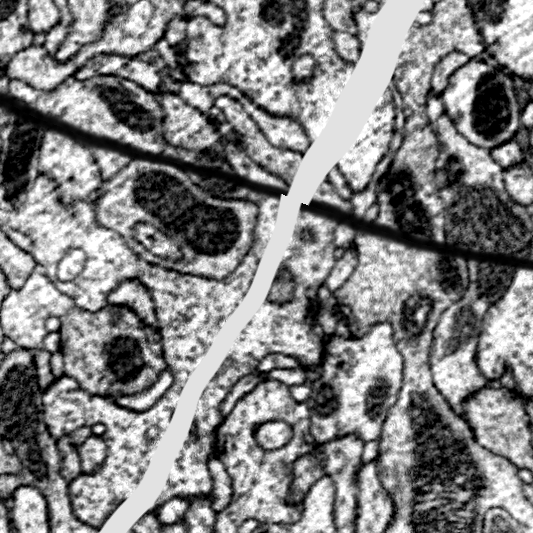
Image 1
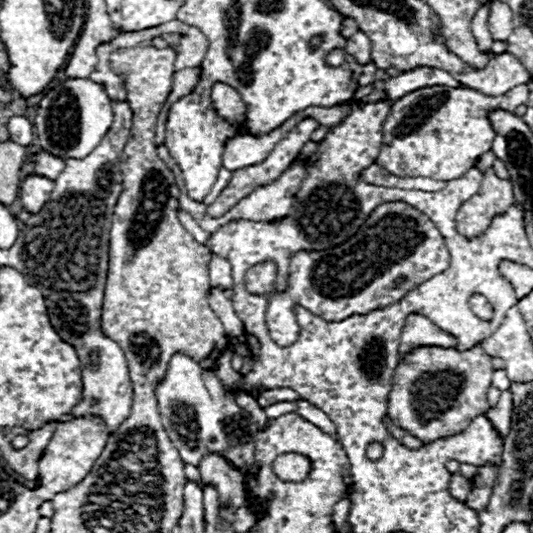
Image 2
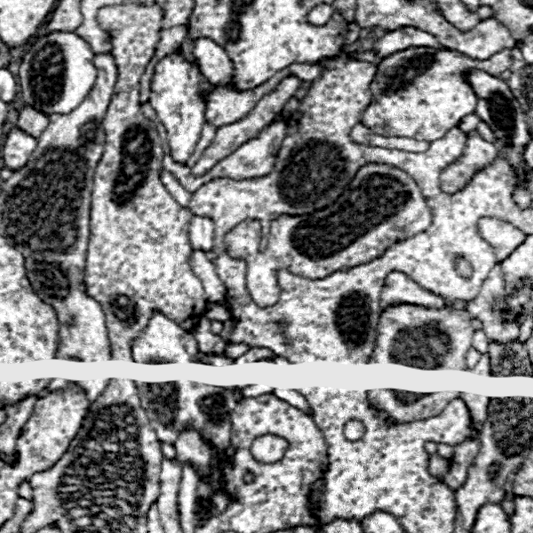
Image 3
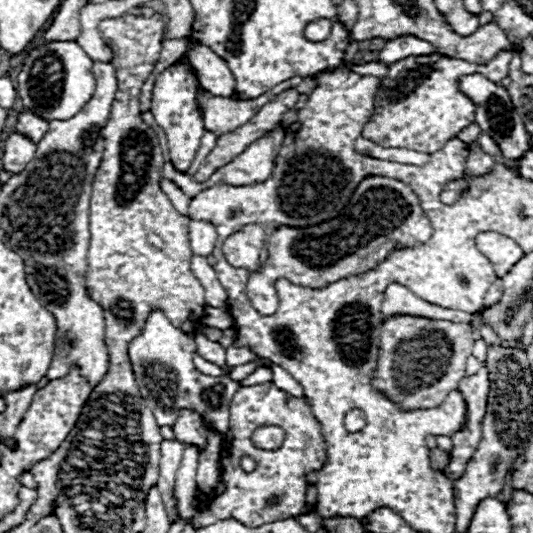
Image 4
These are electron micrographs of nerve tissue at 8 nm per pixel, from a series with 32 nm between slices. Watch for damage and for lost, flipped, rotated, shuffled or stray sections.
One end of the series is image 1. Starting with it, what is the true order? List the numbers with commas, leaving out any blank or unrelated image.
1, 2, 3, 4

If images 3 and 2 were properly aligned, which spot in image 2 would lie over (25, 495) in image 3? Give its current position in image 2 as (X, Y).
(48, 516)

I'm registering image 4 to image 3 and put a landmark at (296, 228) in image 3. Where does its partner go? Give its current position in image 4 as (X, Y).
(296, 238)

